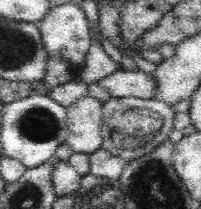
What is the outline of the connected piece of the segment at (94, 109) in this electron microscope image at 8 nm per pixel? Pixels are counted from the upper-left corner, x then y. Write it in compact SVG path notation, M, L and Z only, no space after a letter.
M84 95L66 108L69 127L66 143L76 153L91 154L101 148L103 140L103 103Z

